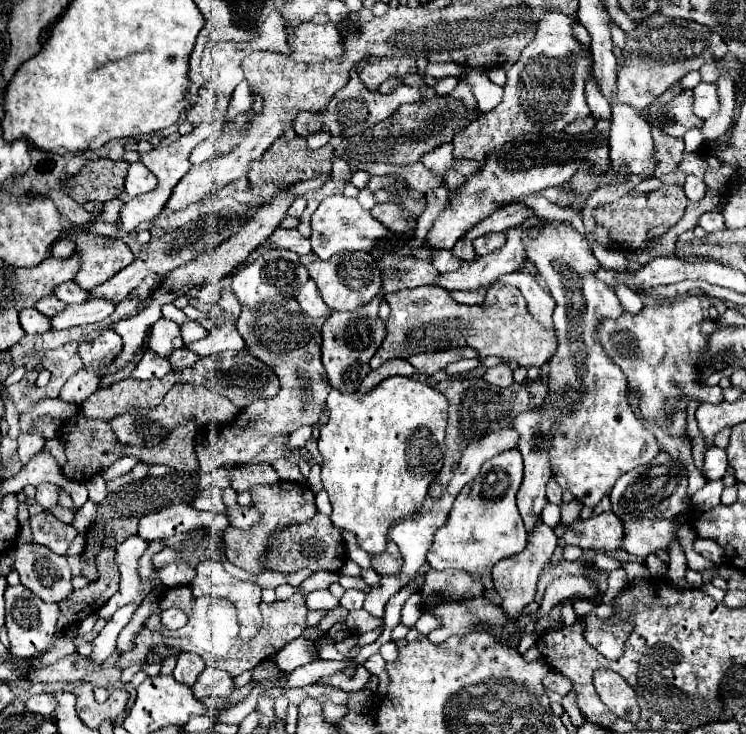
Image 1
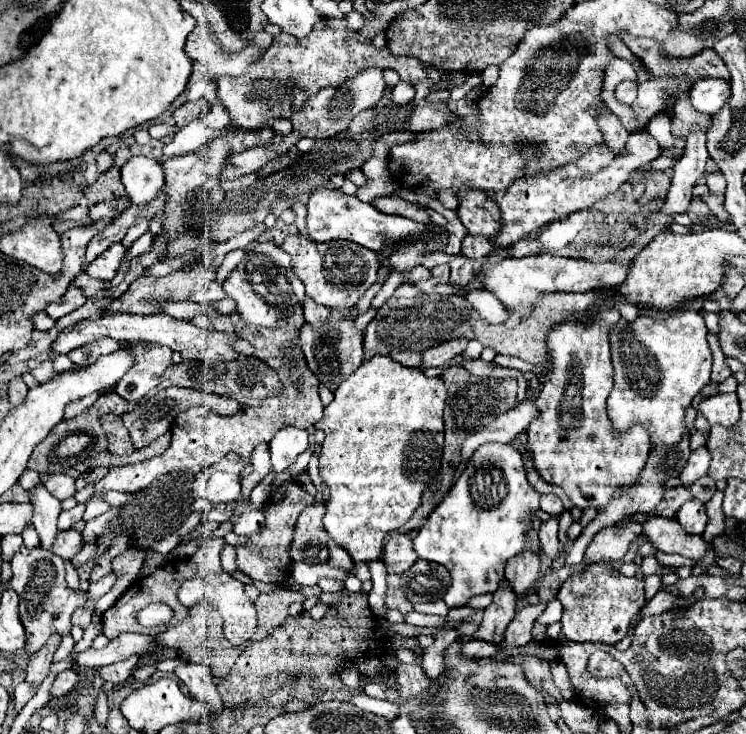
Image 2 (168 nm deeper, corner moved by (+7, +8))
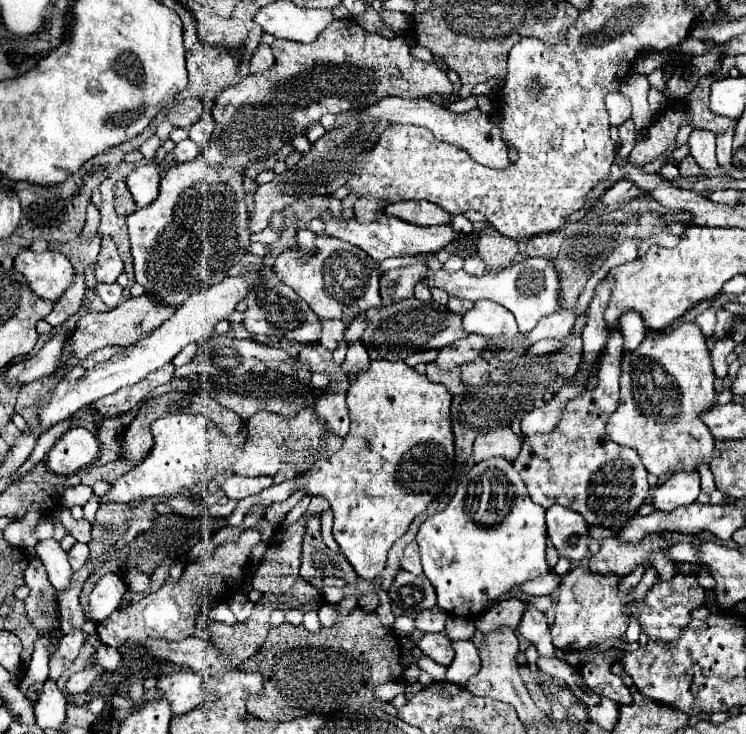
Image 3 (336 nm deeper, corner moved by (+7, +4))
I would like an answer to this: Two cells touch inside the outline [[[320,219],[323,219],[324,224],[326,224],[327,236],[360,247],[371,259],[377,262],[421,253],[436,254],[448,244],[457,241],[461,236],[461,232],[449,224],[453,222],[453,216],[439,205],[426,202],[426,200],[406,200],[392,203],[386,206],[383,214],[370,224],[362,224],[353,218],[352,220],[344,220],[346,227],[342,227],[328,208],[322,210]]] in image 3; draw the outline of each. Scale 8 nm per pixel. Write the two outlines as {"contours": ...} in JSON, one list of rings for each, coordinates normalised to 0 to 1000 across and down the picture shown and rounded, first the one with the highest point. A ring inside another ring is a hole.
{"contours":[[[[571,272],[525,277],[515,283],[513,292],[562,309],[598,307],[607,302],[607,294],[601,287],[583,277],[571,275]]],[[[437,283],[429,290],[429,298],[437,305],[438,322],[456,326],[483,337],[497,353],[509,357],[515,353],[560,347],[564,345],[584,346],[601,332],[613,328],[618,316],[607,311],[603,305],[586,307],[579,309],[562,309],[544,304],[539,298],[519,296],[517,292],[508,293],[507,298],[496,305],[485,305],[476,297],[461,300],[464,309],[458,309],[452,298],[448,298],[442,286]]]]}

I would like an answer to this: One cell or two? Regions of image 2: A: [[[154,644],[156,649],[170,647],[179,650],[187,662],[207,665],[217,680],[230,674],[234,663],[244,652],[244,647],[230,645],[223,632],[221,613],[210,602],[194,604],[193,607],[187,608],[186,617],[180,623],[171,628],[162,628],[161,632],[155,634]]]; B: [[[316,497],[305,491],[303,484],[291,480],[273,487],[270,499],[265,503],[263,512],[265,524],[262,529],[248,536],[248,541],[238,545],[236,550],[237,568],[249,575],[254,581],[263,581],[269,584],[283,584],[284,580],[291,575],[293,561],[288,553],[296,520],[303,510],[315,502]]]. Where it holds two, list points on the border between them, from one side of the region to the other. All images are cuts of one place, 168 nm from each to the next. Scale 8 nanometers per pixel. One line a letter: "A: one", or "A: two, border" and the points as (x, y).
A: one
B: one

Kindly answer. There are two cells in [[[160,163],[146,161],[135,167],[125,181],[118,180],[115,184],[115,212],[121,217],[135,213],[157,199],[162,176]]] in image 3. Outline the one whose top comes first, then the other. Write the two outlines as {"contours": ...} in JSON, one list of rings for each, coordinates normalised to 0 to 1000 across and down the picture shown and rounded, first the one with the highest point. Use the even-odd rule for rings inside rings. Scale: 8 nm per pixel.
{"contours":[[[[196,219],[181,228],[181,230],[170,240],[168,248],[180,270],[180,275],[185,283],[193,283],[210,271],[213,266],[213,253],[217,240],[214,222],[209,219]]],[[[158,245],[154,251],[153,266],[155,292],[169,297],[170,293],[176,293],[184,287],[185,281],[182,281],[180,270],[177,270],[177,264],[174,264],[174,259],[172,257],[168,247]]]]}

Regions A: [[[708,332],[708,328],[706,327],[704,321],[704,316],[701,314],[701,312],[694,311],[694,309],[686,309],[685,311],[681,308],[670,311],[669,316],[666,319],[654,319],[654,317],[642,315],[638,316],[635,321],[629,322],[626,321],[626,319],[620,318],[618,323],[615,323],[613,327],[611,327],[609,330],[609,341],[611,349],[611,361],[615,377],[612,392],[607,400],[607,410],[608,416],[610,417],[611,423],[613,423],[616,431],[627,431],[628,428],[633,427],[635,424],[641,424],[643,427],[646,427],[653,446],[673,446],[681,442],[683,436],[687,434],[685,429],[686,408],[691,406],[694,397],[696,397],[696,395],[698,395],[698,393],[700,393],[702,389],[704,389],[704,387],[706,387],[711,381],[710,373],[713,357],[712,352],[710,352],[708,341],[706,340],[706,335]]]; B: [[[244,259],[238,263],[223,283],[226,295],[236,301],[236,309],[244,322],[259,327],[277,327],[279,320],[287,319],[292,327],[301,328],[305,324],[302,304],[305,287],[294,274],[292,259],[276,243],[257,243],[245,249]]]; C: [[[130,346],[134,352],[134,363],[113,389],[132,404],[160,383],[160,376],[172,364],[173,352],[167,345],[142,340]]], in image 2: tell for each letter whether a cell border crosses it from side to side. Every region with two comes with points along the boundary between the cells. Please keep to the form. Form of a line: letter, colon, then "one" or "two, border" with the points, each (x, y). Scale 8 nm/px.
A: one
B: one
C: one

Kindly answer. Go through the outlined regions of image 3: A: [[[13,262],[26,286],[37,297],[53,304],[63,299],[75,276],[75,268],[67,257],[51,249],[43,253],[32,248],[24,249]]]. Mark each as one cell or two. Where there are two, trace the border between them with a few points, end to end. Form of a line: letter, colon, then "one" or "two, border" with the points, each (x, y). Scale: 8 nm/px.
A: one

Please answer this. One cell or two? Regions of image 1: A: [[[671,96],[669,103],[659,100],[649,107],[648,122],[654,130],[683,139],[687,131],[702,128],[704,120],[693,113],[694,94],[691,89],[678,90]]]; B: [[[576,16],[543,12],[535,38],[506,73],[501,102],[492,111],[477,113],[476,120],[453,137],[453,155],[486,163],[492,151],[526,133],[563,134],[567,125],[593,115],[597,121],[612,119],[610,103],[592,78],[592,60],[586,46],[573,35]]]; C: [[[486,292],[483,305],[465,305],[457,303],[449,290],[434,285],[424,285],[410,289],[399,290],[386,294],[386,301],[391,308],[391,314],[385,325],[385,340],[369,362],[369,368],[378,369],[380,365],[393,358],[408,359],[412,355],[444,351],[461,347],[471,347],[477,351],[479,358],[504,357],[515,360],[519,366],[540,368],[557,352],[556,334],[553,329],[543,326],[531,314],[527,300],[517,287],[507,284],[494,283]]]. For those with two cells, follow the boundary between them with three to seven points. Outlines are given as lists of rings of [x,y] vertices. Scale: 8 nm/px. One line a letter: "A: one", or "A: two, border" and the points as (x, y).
A: one
B: two, border (591, 77), (584, 87), (585, 100), (591, 114)
C: one

